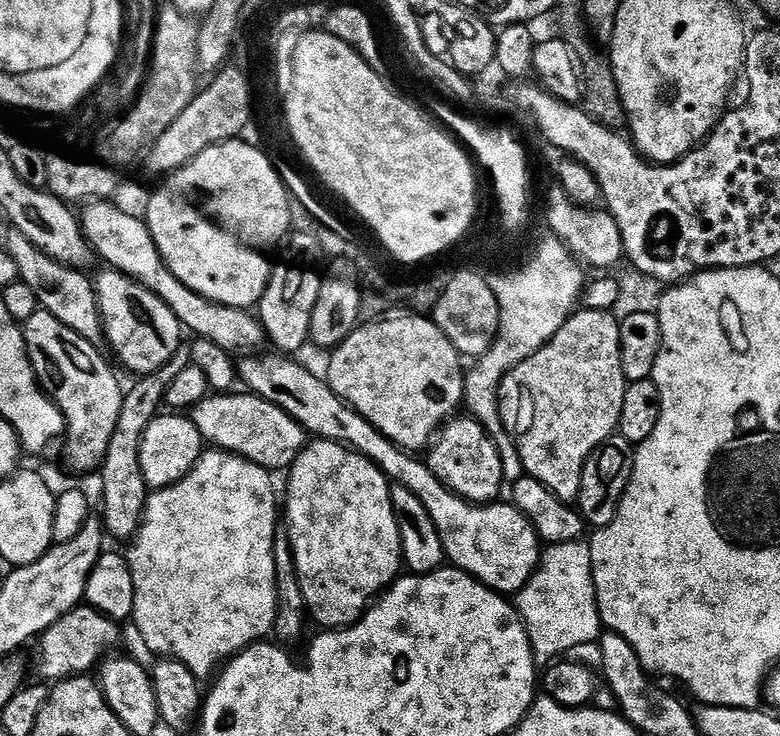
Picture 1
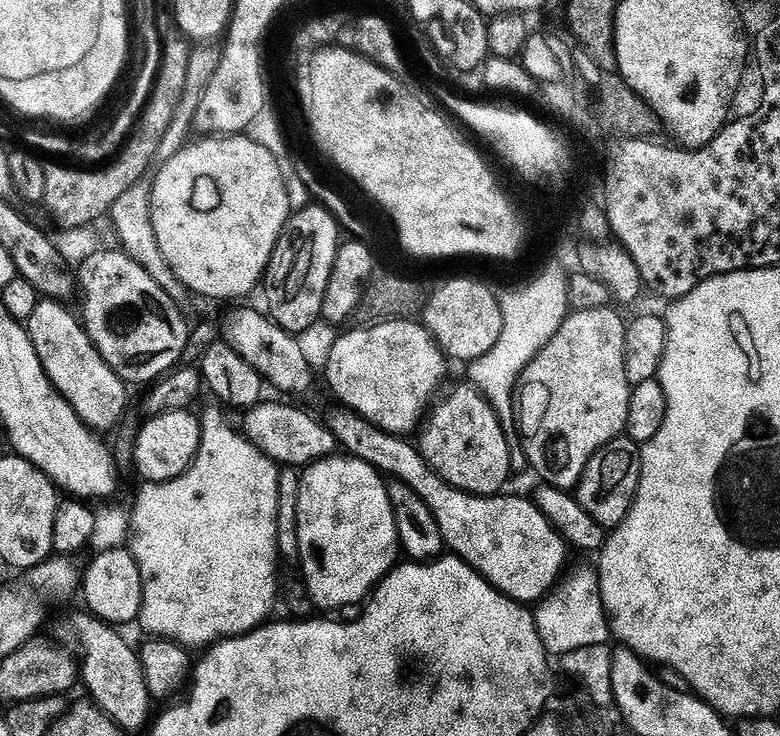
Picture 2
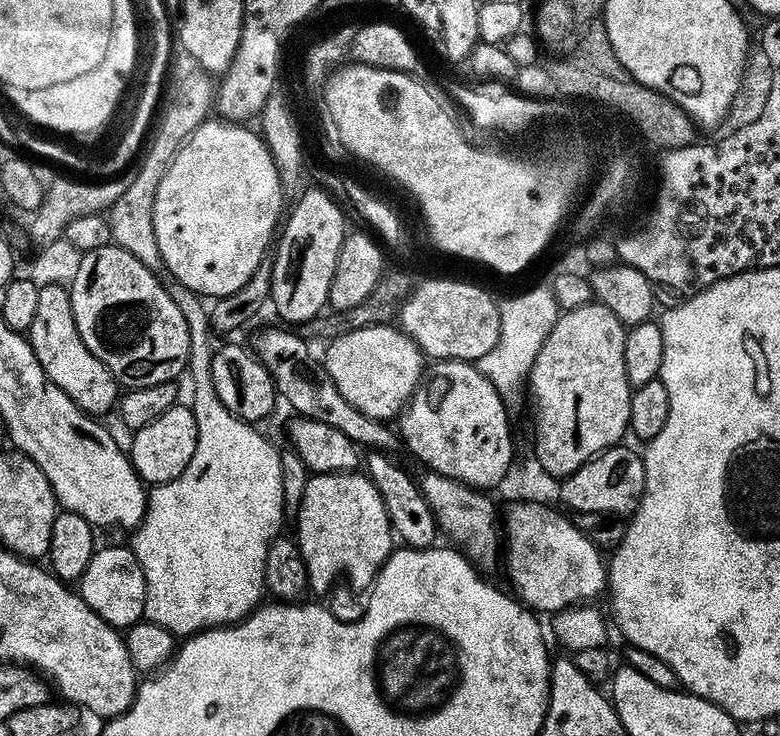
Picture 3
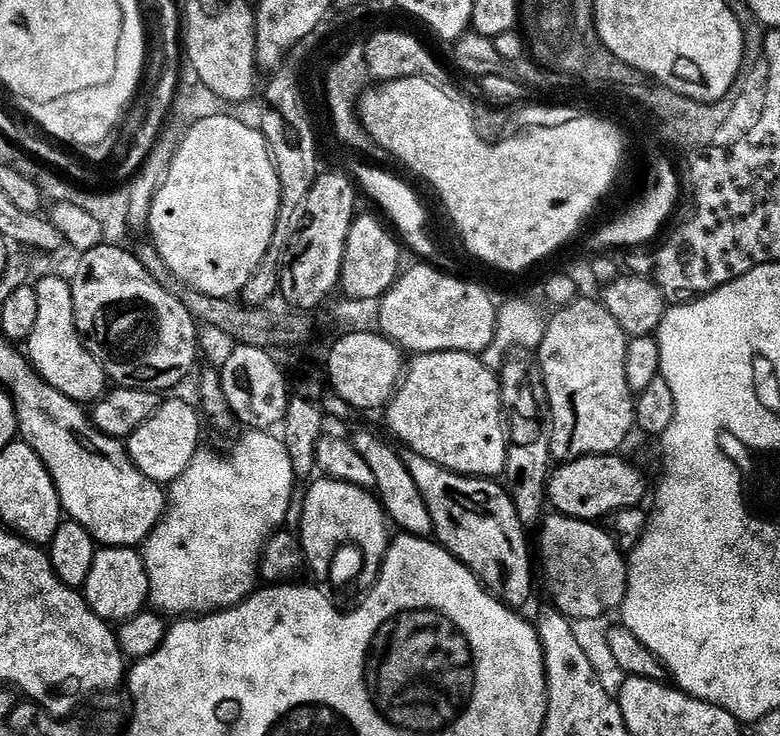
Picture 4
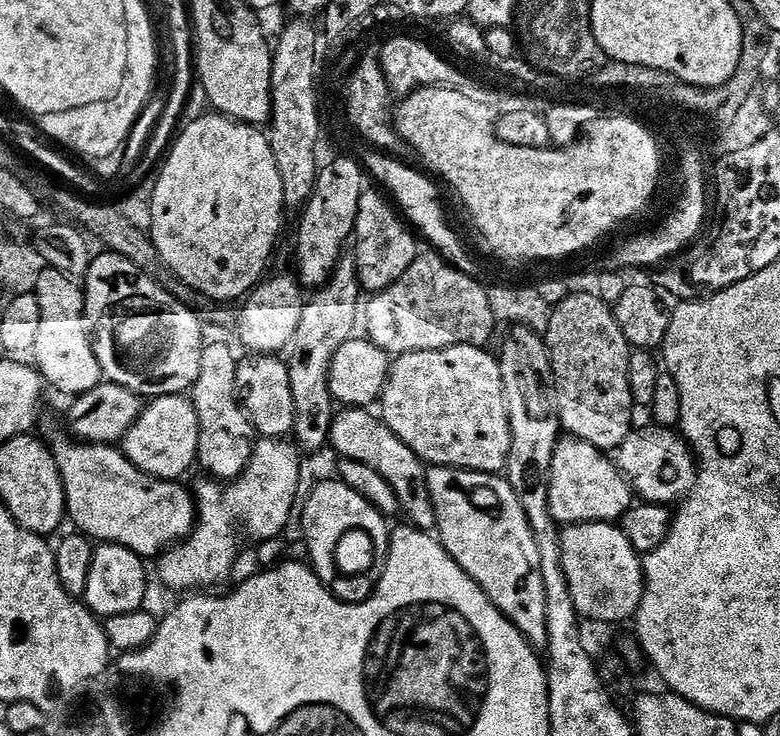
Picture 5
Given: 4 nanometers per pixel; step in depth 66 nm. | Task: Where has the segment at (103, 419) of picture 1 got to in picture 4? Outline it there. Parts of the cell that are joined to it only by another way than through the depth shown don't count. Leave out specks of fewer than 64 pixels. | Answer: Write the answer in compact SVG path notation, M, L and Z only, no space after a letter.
M40 276L34 287L38 294L38 319L27 338L26 355L32 367L46 383L54 386L54 390L66 394L66 398L81 406L91 405L104 395L110 381L104 375L104 367L91 356L80 336L71 283L58 277Z

